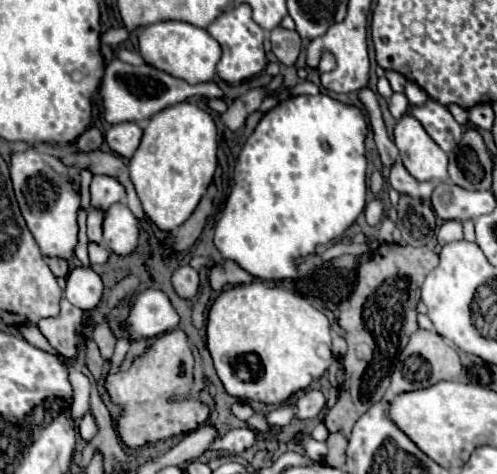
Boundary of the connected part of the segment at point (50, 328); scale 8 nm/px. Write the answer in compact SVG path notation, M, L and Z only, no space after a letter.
M67 299L61 301L61 313L55 319L43 319L39 321L41 333L47 337L47 341L67 357L77 357L77 327L83 319L83 311L71 305Z

